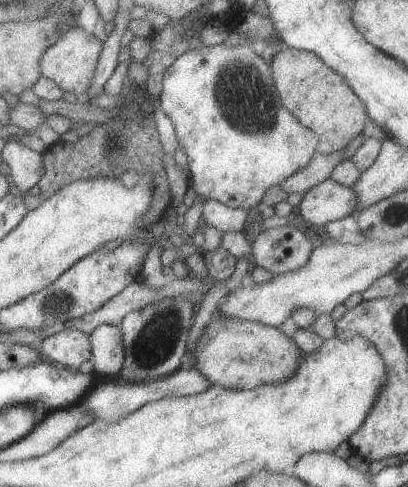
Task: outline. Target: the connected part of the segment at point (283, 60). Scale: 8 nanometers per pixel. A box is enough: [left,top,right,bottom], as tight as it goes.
[270,47,370,155]

